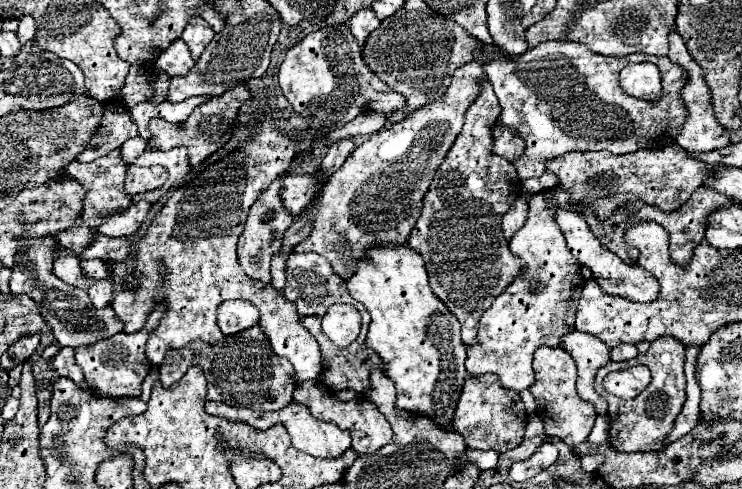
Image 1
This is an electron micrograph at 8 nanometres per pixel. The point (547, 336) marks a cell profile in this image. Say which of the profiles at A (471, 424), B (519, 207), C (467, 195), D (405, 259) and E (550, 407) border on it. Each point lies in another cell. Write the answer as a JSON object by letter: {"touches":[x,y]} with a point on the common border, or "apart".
{"A":{"touches":[498,378]},"B":{"touches":[524,221]},"C":{"touches":[500,293]},"D":{"touches":[465,360]},"E":{"touches":[532,360]}}

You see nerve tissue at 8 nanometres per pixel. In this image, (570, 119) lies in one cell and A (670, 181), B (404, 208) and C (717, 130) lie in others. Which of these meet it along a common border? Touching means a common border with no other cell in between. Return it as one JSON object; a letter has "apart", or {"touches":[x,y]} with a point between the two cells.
{"A":{"touches":[607,151]},"B":{"touches":[483,68]},"C":{"touches":[680,92]}}

